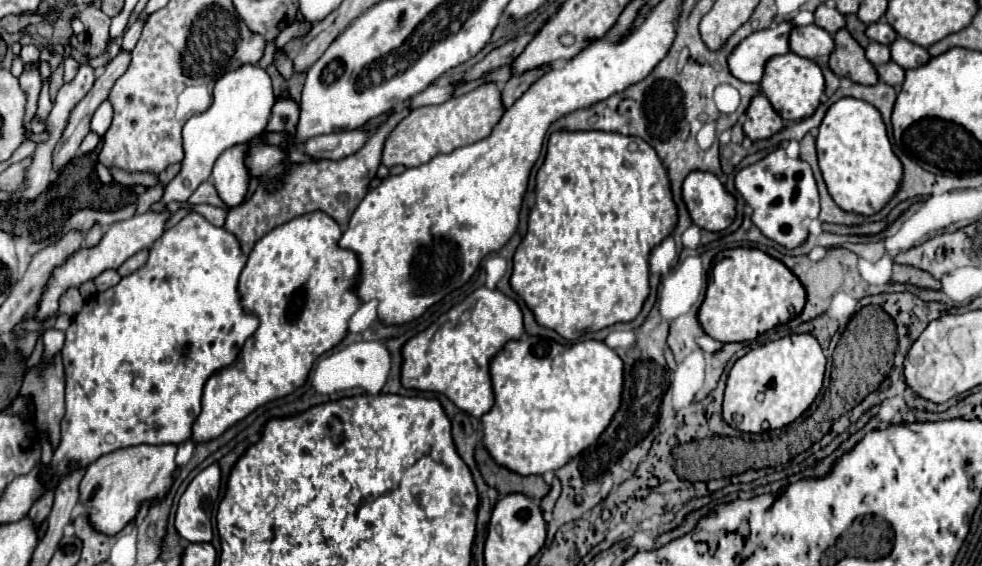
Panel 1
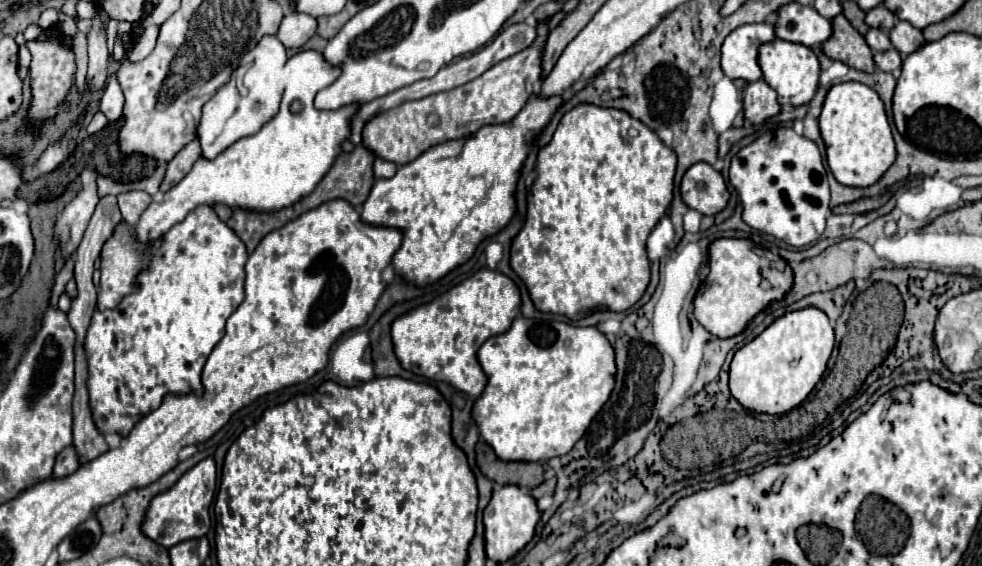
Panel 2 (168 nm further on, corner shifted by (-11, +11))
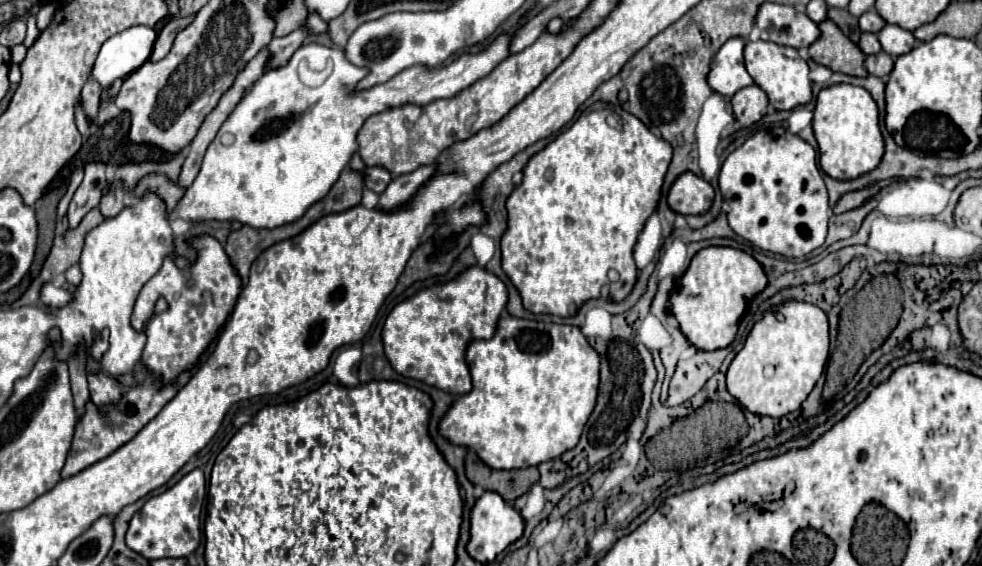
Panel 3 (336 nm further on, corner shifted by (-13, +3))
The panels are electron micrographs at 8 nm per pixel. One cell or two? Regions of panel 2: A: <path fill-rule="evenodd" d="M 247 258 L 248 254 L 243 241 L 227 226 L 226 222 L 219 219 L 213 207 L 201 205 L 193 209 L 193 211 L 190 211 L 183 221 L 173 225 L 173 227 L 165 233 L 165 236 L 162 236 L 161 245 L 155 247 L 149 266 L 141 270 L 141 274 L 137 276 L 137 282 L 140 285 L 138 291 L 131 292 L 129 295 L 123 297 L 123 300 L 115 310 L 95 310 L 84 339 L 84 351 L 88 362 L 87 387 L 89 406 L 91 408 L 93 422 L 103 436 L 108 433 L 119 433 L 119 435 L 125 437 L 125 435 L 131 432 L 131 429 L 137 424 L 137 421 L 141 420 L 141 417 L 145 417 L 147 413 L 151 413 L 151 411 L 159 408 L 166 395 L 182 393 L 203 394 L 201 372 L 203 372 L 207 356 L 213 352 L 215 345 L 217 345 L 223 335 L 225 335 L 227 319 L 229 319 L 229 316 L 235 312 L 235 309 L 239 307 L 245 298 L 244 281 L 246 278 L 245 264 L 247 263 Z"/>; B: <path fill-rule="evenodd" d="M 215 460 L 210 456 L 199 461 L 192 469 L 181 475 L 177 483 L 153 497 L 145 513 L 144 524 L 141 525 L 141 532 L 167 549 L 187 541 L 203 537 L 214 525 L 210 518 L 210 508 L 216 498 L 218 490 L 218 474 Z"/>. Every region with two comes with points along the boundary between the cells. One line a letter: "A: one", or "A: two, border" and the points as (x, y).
A: one
B: one

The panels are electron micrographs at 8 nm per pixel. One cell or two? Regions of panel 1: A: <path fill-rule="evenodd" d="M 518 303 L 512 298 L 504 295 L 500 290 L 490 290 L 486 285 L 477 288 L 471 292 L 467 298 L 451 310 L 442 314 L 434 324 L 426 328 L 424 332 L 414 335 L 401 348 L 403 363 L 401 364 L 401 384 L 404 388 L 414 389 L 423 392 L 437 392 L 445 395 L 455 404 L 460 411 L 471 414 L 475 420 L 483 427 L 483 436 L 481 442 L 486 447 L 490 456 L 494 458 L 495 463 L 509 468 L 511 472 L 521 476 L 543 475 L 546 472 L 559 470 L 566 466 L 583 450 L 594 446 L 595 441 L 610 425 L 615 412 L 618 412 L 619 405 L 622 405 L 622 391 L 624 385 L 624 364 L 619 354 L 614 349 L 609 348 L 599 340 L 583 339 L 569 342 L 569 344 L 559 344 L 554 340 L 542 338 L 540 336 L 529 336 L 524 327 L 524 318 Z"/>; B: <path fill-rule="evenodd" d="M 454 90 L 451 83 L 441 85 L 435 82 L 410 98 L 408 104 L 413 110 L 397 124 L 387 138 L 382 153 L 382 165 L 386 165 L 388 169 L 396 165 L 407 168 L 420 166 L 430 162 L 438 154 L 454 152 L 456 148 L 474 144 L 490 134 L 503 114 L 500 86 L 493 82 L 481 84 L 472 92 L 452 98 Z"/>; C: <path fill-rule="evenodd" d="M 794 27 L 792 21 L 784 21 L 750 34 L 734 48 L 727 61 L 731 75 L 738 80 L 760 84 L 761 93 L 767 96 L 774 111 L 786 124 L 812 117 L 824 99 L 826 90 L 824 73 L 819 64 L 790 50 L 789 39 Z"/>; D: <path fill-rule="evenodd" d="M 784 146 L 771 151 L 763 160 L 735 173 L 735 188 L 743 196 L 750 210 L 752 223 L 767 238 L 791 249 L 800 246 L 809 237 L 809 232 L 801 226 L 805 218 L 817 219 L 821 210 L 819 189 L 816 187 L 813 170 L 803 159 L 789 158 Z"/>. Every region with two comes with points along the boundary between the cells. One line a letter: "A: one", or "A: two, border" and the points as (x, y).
A: two, border (526, 334), (518, 339), (509, 340), (490, 359), (488, 368), (494, 401), (479, 420)
B: two, border (451, 97), (442, 103), (421, 105), (413, 109)
C: two, border (791, 51), (774, 55), (765, 64), (763, 75), (758, 82)
D: one

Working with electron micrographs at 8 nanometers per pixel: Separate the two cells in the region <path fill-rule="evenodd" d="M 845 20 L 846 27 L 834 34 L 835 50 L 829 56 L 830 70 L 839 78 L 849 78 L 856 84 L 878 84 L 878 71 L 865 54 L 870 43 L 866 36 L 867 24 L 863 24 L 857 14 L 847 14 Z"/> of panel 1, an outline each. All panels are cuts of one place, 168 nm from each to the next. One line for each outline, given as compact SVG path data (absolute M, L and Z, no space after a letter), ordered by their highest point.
M847 14L845 15L845 20L846 30L852 34L860 46L866 48L868 43L870 43L868 36L866 36L867 24L863 24L857 14Z
M845 27L834 34L834 43L835 50L829 56L829 65L836 76L866 86L878 84L878 71L866 59L865 48L858 44Z

